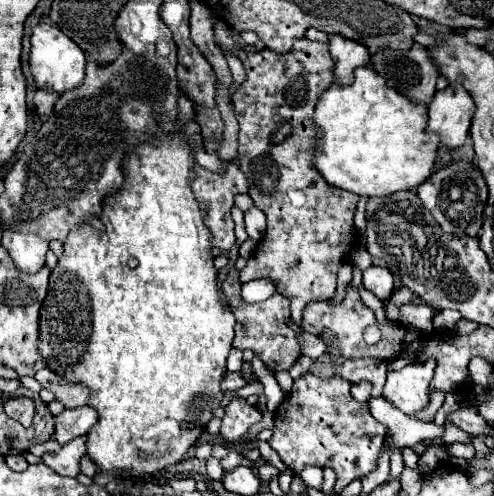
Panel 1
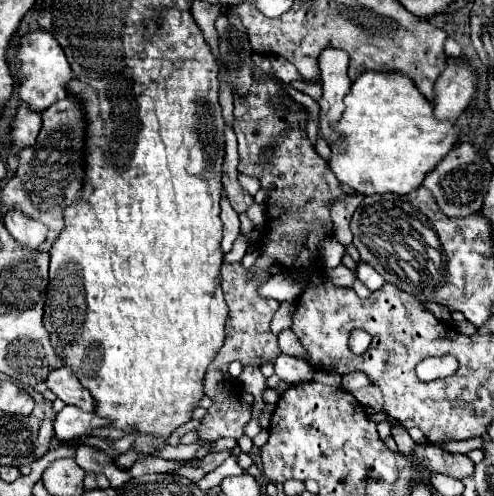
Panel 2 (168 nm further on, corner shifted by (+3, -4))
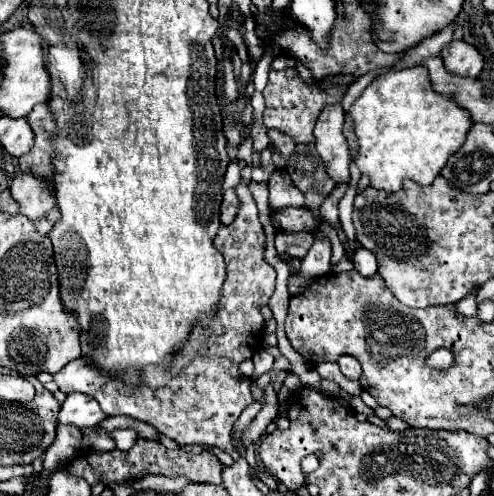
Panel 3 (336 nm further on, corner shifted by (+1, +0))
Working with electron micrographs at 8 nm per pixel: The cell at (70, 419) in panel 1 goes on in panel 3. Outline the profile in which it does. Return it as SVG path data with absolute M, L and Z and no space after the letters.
M69 394L59 410L59 424L71 424L81 430L97 428L105 418L109 418L91 396Z

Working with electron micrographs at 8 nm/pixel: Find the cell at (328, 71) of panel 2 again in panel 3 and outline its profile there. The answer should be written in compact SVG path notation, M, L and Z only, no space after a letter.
M341 102L331 104L331 108L325 108L315 126L315 148L321 154L329 176L337 184L349 180L349 164L351 164L349 142L343 134L343 126L345 126L345 112Z

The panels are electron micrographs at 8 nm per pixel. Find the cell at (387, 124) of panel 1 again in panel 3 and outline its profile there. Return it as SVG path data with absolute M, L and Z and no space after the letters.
M413 66L403 70L389 70L377 76L363 94L353 102L349 116L353 120L353 130L357 136L357 156L355 164L361 174L369 176L371 186L387 192L397 192L403 188L405 180L415 180L419 184L431 184L439 170L445 166L449 156L453 156L465 142L471 128L471 116L467 110L459 108L449 98L437 94L429 82L425 66Z

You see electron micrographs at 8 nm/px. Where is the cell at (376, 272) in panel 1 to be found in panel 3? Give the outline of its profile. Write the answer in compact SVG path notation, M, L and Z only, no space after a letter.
M357 248L355 256L353 256L353 264L355 264L355 270L361 276L375 276L377 268L379 268L377 260L375 260L375 254L367 252L365 248Z

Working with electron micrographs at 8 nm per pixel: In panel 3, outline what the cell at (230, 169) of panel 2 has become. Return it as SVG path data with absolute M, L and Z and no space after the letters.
M229 188L223 192L223 204L221 204L221 222L223 224L231 224L237 216L239 210L239 196L235 192L235 188Z

